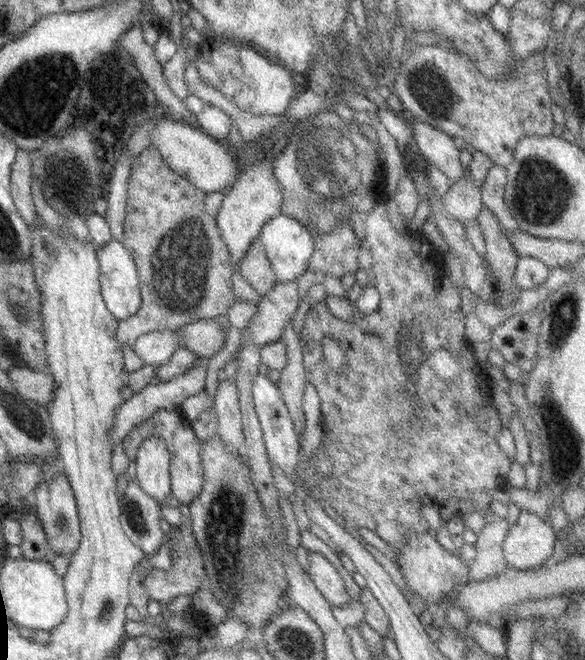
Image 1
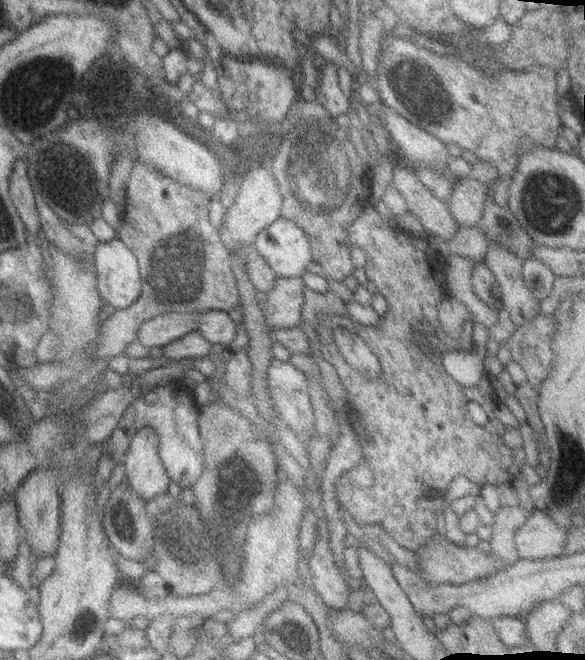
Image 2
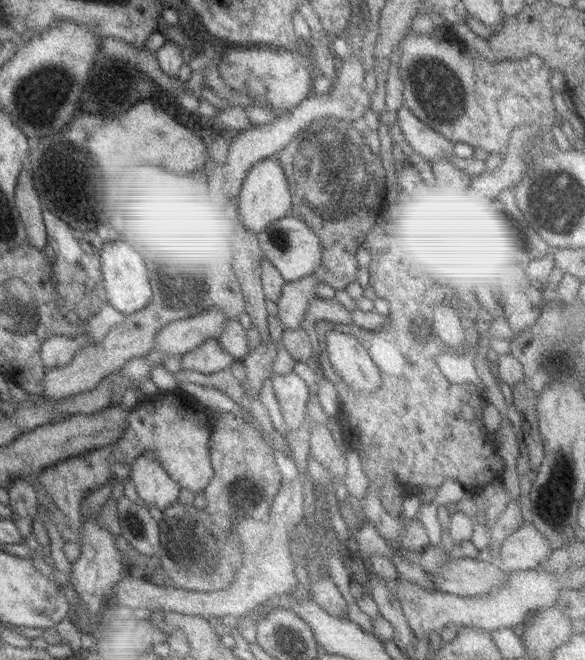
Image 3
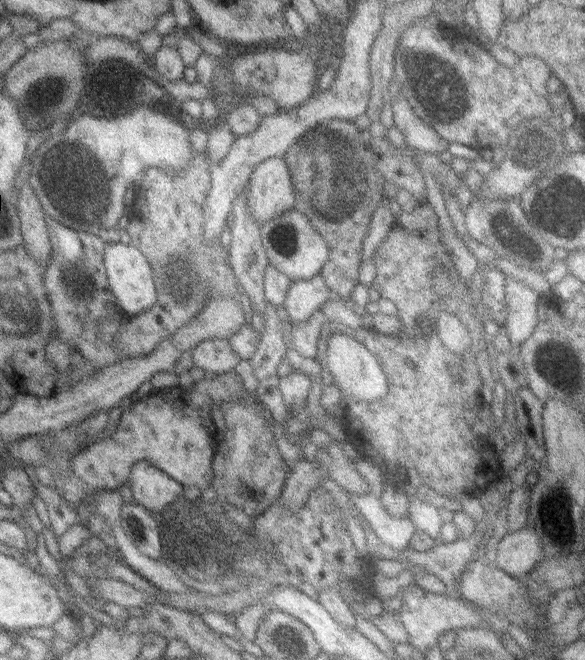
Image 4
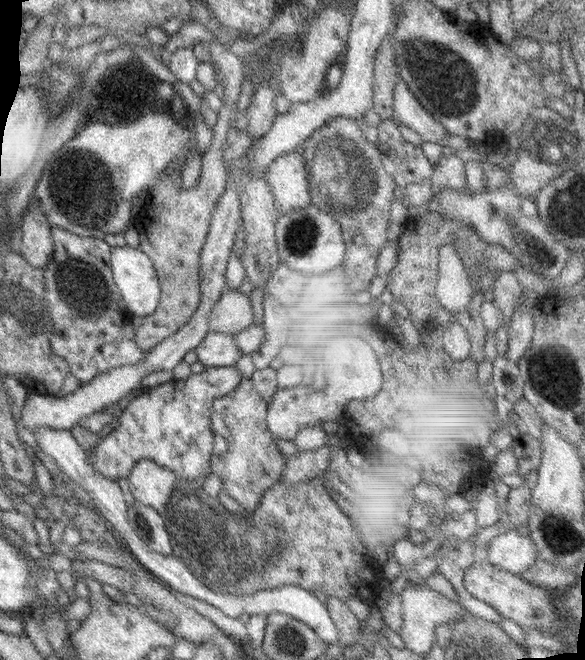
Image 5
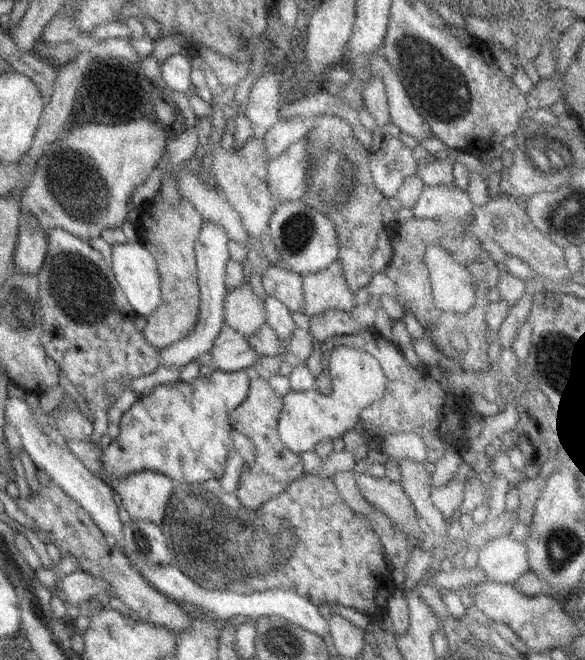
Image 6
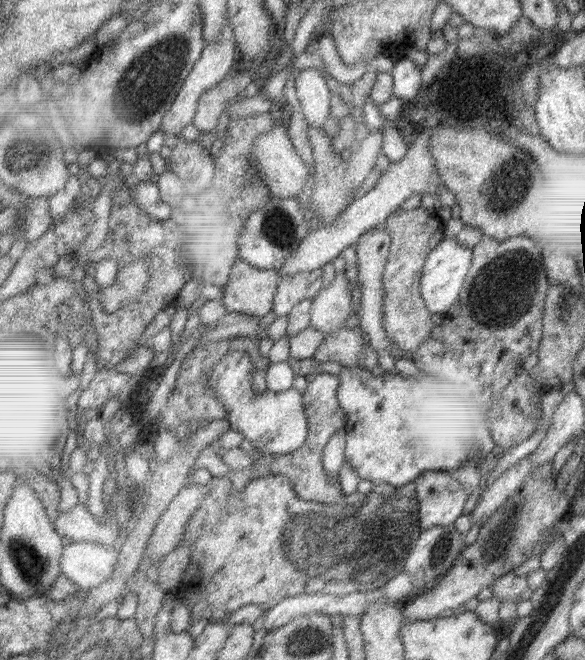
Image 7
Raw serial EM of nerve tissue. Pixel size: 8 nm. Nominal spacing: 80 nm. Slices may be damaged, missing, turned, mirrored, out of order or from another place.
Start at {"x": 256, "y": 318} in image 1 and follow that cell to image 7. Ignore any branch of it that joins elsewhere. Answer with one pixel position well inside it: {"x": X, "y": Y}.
{"x": 249, "y": 291}

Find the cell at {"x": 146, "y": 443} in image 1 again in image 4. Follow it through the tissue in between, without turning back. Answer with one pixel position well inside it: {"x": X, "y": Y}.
{"x": 151, "y": 489}

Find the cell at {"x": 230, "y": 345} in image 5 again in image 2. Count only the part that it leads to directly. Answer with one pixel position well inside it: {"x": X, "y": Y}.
{"x": 191, "y": 345}

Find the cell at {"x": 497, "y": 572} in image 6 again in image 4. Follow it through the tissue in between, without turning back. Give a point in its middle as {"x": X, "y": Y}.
{"x": 519, "y": 551}

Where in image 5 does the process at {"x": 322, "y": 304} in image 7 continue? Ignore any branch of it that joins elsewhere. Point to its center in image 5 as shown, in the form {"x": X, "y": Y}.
{"x": 230, "y": 315}

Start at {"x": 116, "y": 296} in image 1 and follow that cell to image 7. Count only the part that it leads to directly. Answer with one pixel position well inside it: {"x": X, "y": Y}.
{"x": 443, "y": 275}

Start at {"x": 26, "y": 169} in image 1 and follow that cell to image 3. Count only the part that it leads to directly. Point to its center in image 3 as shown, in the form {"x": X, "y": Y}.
{"x": 28, "y": 205}

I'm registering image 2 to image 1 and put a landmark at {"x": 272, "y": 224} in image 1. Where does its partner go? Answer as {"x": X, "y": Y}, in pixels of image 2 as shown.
{"x": 265, "y": 231}

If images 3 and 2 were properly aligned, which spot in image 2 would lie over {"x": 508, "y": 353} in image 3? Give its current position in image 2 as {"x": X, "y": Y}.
{"x": 513, "y": 357}

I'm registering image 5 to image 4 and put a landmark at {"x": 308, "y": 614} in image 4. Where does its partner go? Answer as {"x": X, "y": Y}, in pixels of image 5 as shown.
{"x": 310, "y": 611}

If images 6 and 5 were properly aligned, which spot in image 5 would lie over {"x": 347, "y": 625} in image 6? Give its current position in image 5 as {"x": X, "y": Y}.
{"x": 346, "y": 619}

